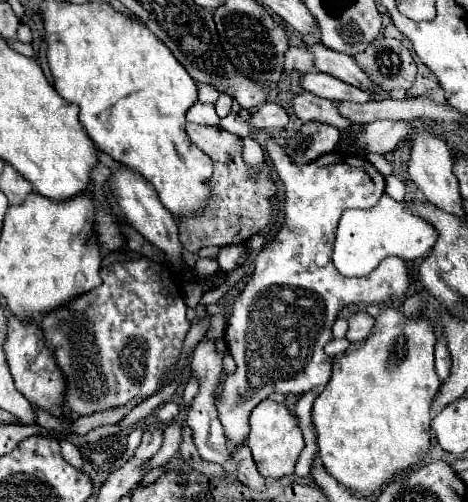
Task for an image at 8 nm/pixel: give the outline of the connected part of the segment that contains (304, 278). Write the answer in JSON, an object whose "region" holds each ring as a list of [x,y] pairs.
{"region":[[[272,139],[268,141],[266,149],[274,163],[276,173],[284,183],[282,211],[286,221],[284,221],[284,227],[278,231],[278,235],[258,253],[256,269],[248,279],[246,287],[242,289],[242,293],[238,295],[238,299],[234,301],[232,315],[228,317],[228,323],[226,323],[226,331],[228,331],[226,345],[230,347],[230,353],[236,361],[236,371],[224,375],[222,393],[216,399],[216,409],[218,409],[218,419],[224,427],[230,451],[236,451],[240,445],[246,443],[246,437],[250,433],[248,417],[252,409],[260,401],[264,401],[270,393],[302,395],[314,387],[324,387],[328,383],[332,373],[332,357],[324,353],[324,345],[332,339],[332,325],[342,307],[359,302],[390,305],[400,301],[410,287],[408,267],[406,267],[406,261],[400,257],[386,257],[370,275],[364,275],[364,277],[342,277],[342,274],[336,271],[332,261],[334,233],[336,233],[336,225],[342,211],[374,207],[384,193],[384,187],[386,187],[384,177],[372,163],[368,163],[366,159],[360,159],[358,155],[328,153],[310,165],[294,165],[284,155],[282,147]]]}

